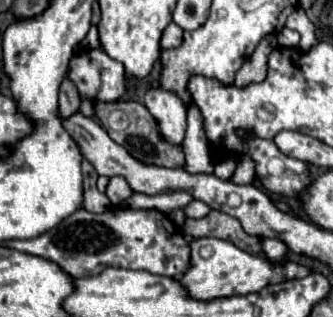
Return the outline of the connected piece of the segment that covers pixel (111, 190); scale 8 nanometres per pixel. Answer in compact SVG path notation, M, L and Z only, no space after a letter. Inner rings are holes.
M112 177L112 179L110 179L110 185L108 185L108 189L106 189L106 195L108 195L108 199L110 199L114 205L118 205L118 203L124 201L124 199L128 199L132 193L134 193L134 191L130 191L130 185L128 185L122 177Z

